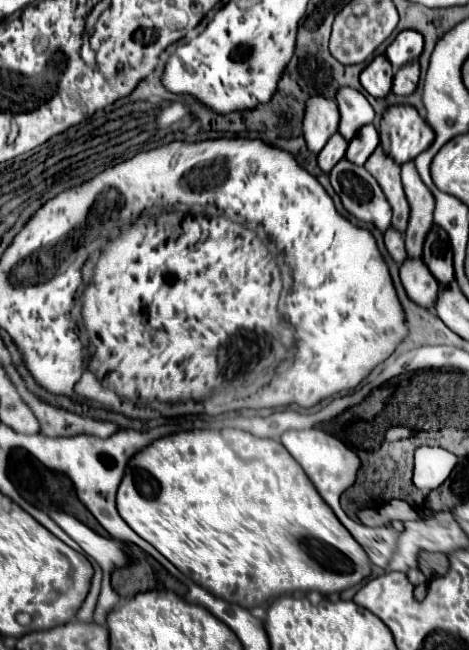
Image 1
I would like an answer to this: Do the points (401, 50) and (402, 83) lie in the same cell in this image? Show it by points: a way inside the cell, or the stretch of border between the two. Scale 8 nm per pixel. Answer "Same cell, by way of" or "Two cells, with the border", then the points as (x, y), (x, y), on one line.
Two cells, with the border (395, 71), (402, 69), (403, 65), (413, 64), (415, 61), (418, 61)

